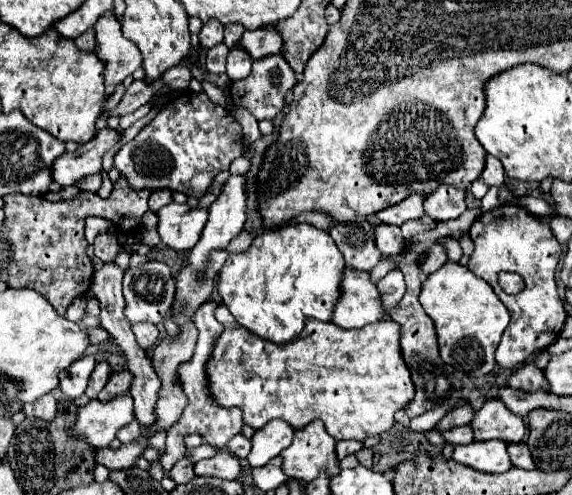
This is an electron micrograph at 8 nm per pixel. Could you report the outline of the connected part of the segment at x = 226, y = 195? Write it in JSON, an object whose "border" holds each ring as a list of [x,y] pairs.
{"border":[[[231,175],[225,181],[223,191],[219,193],[219,197],[209,207],[209,219],[205,223],[205,229],[201,233],[199,243],[189,251],[189,265],[195,269],[199,281],[205,277],[205,267],[209,263],[211,251],[227,249],[227,245],[231,243],[231,239],[241,233],[243,223],[245,223],[245,177],[243,175]]]}

